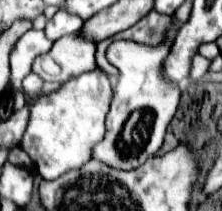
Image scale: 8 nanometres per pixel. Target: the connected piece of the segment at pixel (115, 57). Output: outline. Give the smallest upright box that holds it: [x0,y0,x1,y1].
[91,23,179,171]

